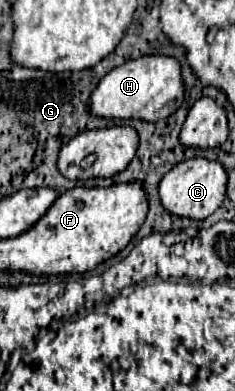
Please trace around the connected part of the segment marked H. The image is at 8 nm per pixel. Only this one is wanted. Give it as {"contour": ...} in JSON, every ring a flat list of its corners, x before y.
{"contour":[[149,54,111,70,93,90,89,108,95,116,103,118,139,118,157,122,171,116,181,106,183,96,185,84,181,76,181,64,171,56]]}

